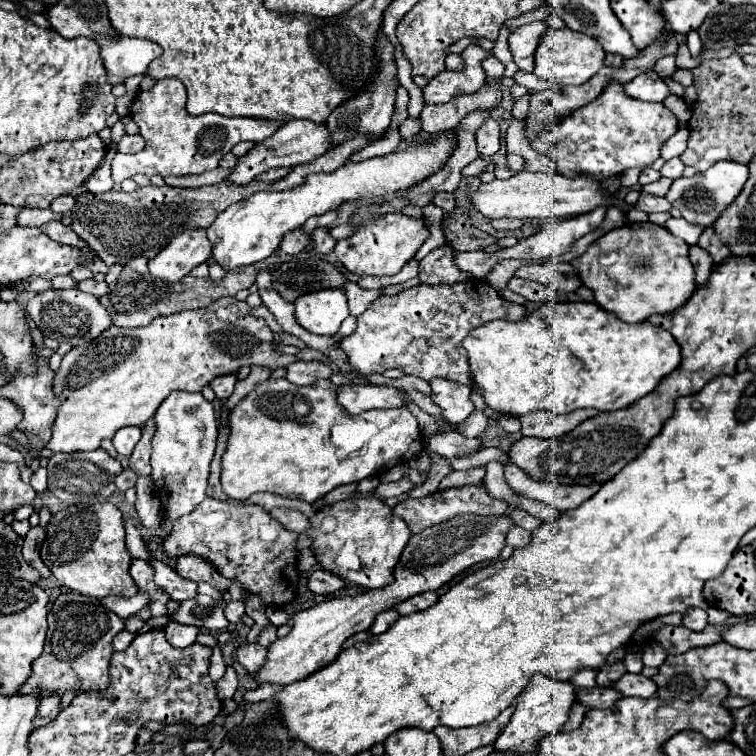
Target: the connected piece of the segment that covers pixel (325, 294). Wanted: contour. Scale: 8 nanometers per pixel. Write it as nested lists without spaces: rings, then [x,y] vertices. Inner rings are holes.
[[[325,288],[319,292],[309,292],[297,298],[295,302],[297,322],[321,336],[337,334],[341,322],[349,316],[347,296],[343,288]]]

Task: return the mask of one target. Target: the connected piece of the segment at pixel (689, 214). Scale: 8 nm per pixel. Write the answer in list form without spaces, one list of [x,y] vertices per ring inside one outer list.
[[[717,162],[715,166],[711,166],[707,172],[697,172],[691,178],[679,178],[671,184],[669,192],[667,192],[667,200],[681,210],[681,216],[691,222],[691,224],[701,224],[701,226],[711,226],[729,206],[729,202],[733,202],[733,198],[737,198],[737,194],[743,190],[745,182],[749,178],[749,170],[747,166],[741,166],[737,162]]]

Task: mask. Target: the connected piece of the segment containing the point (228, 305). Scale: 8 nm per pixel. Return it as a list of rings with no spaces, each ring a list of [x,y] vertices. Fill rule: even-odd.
[[[219,298],[207,308],[183,310],[173,316],[155,318],[143,328],[117,328],[109,326],[101,336],[85,346],[75,346],[63,356],[63,362],[53,378],[53,394],[61,400],[57,410],[57,420],[53,424],[53,436],[46,447],[53,452],[87,452],[99,448],[103,438],[113,438],[113,434],[123,426],[143,426],[159,408],[159,404],[173,390],[199,392],[213,378],[237,372],[241,366],[261,364],[269,368],[289,366],[297,356],[277,354],[271,346],[273,332],[261,318],[249,314],[247,302],[235,298]]]

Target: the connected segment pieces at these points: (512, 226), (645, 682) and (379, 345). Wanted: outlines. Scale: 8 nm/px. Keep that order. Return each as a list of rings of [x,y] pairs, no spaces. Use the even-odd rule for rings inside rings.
[[[499,218],[495,222],[491,222],[493,228],[497,230],[517,230],[523,226],[523,220],[511,220],[511,218]]]
[[[625,674],[621,680],[613,684],[623,696],[637,696],[637,698],[651,698],[657,692],[657,684],[643,674]]]
[[[471,278],[453,286],[429,286],[429,284],[419,284],[409,290],[403,290],[395,296],[385,296],[381,294],[375,302],[369,304],[369,308],[357,318],[357,330],[339,342],[339,346],[345,350],[349,356],[349,362],[353,368],[357,368],[361,374],[381,374],[389,368],[401,368],[405,374],[429,380],[429,378],[447,378],[459,384],[473,386],[471,382],[471,368],[467,362],[467,354],[463,352],[463,338],[471,330],[503,318],[517,322],[525,316],[525,306],[511,304],[505,298],[499,296],[499,292],[485,284],[483,280]]]

